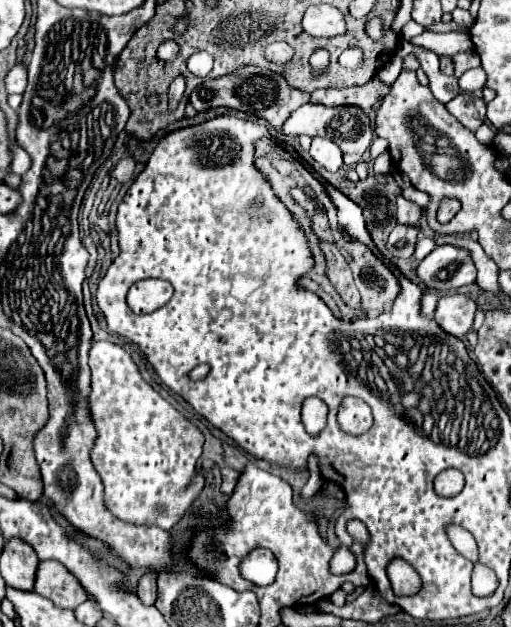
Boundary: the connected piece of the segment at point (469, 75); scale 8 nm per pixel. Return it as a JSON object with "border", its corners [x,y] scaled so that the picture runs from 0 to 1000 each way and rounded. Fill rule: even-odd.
{"border":[[[928,107],[928,110],[916,110],[904,116],[904,123],[896,126],[896,136],[904,145],[939,145],[951,132],[951,116],[943,113],[943,107]]]}

